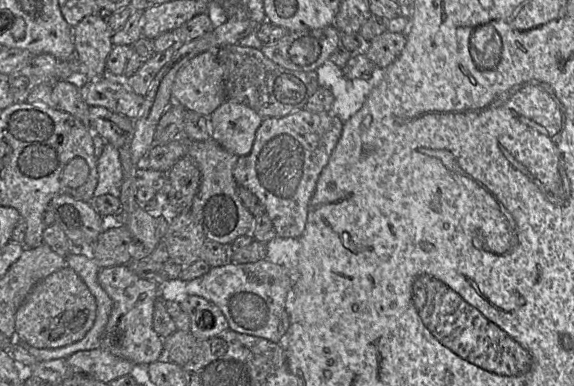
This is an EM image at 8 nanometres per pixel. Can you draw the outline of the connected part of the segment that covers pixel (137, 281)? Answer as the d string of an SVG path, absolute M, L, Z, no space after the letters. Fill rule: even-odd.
M127 265L101 268L98 282L112 301L112 309L101 334L99 348L135 365L148 365L157 361L164 346L164 339L153 329L154 303L160 297L160 284L138 277Z

